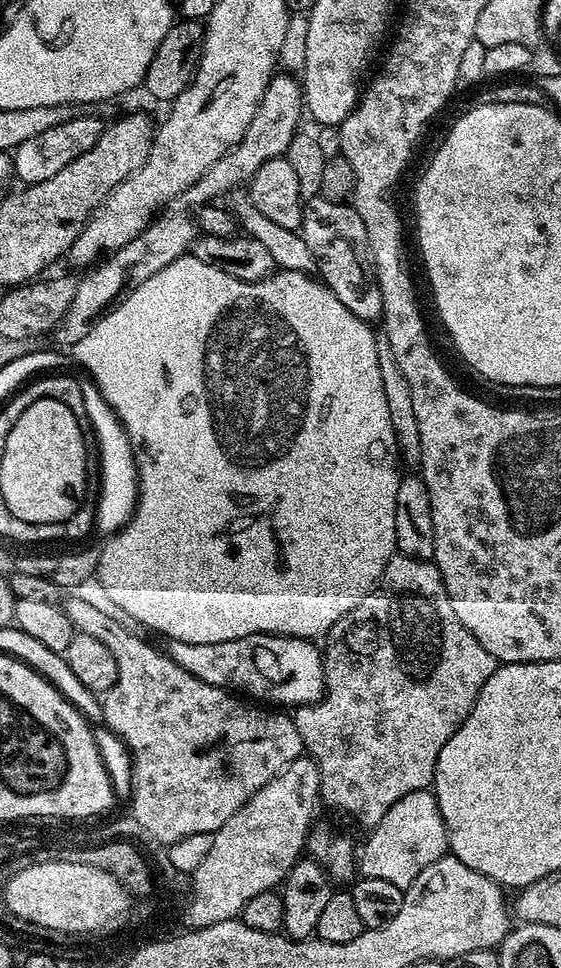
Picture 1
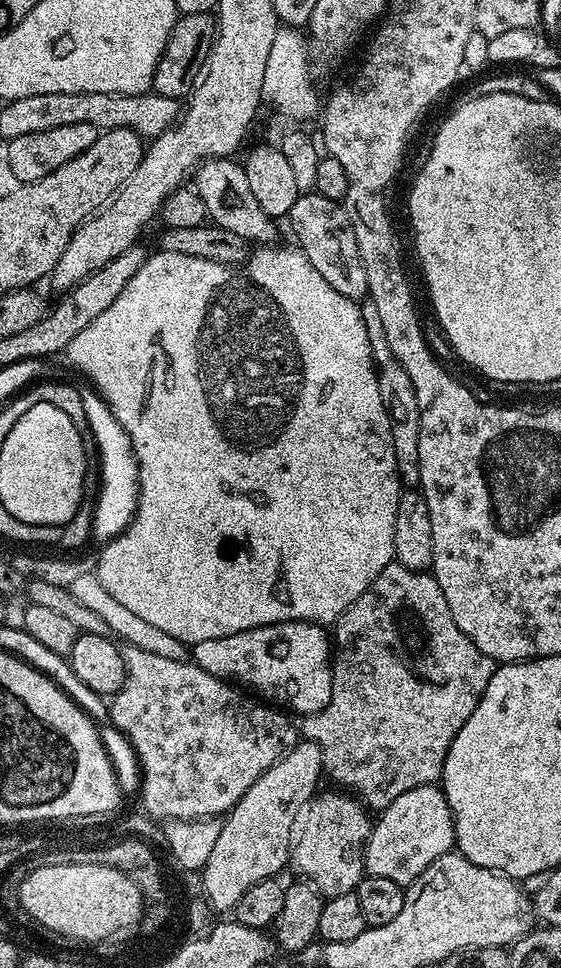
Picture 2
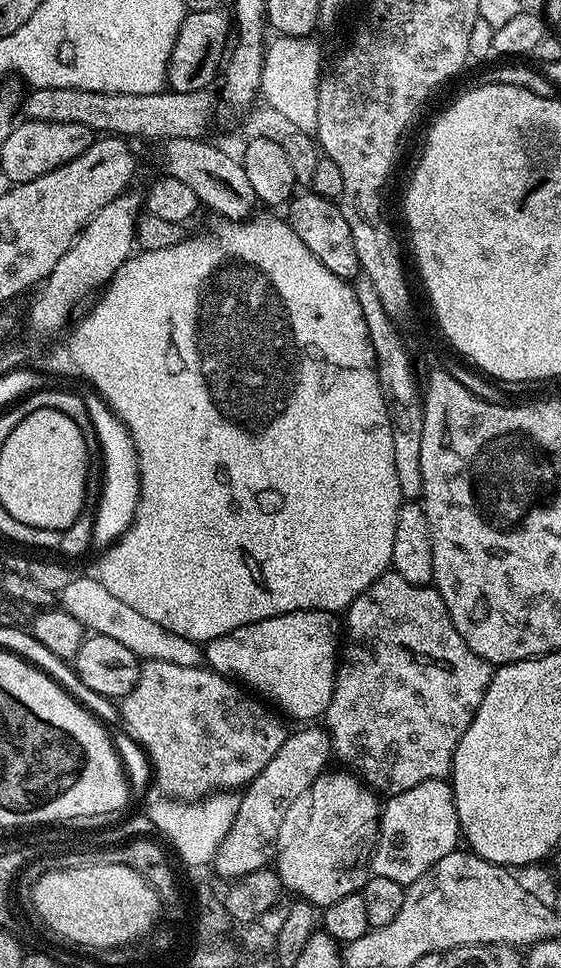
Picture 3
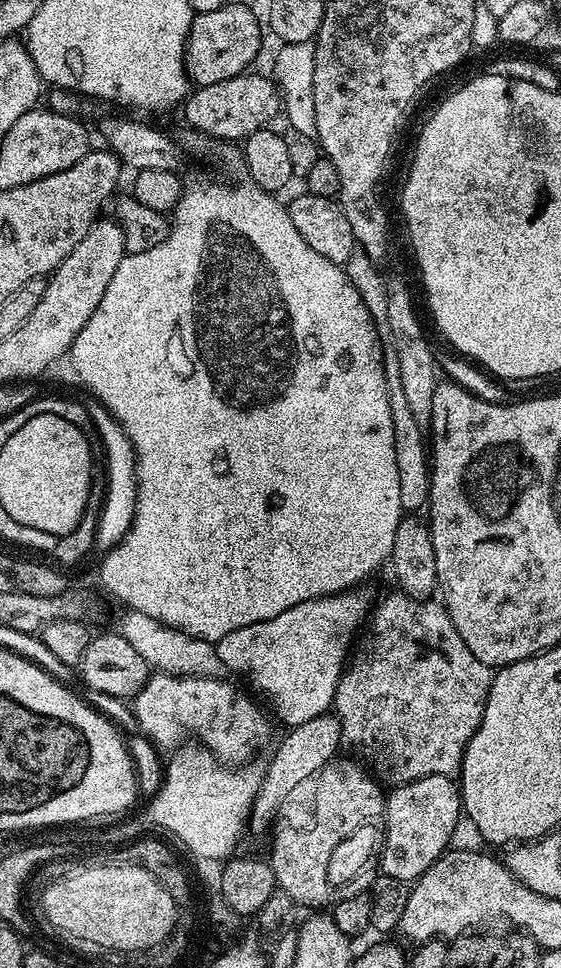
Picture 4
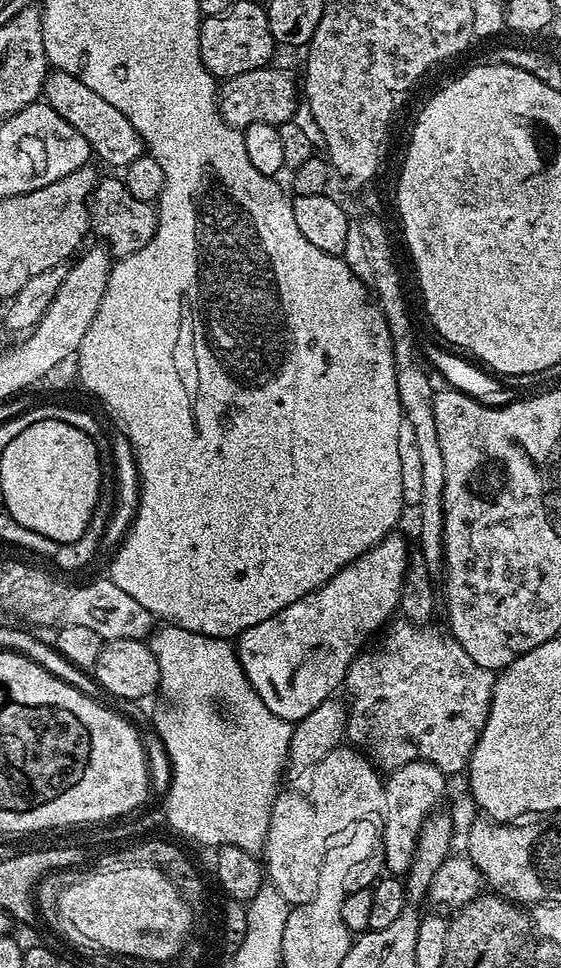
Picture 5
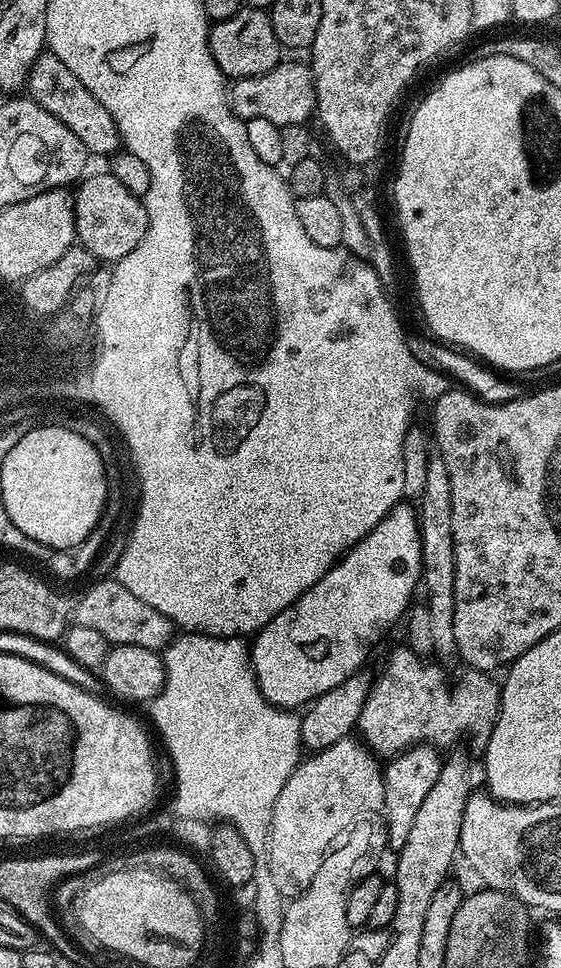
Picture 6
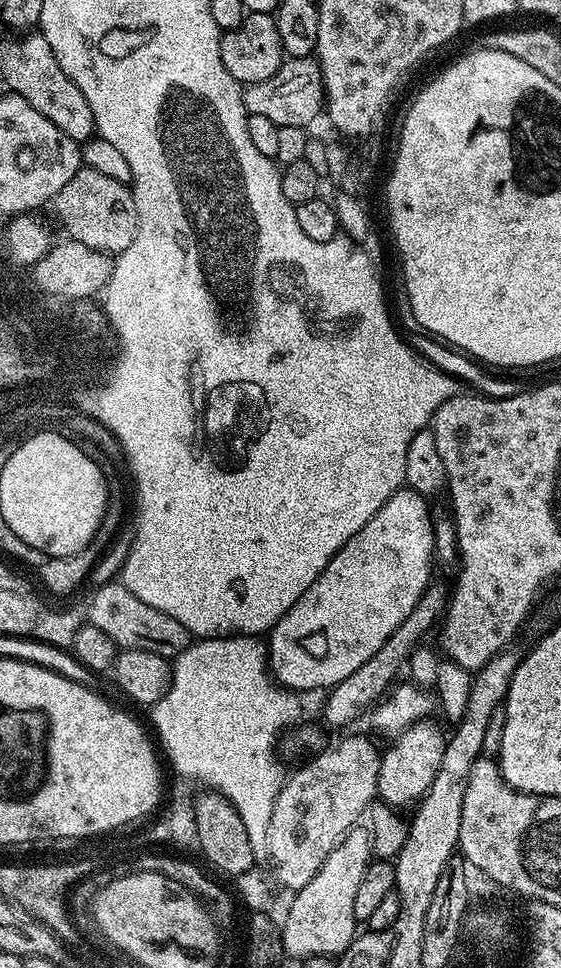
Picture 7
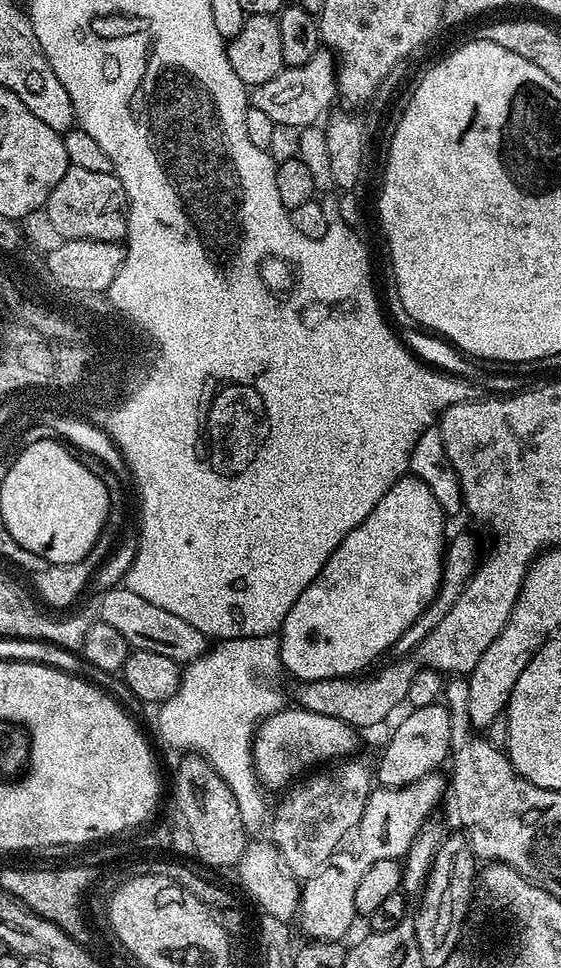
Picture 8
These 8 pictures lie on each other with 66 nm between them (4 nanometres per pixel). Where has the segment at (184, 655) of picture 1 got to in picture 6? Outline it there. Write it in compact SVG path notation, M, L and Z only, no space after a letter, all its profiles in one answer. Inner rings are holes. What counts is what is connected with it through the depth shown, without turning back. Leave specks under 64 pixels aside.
M401 502L397 504L396 508L394 510L390 510L390 514L386 514L386 518L382 518L382 522L378 522L378 526L374 526L374 530L370 530L370 534L366 534L366 538L362 538L358 543L354 545L353 548L349 552L344 553L343 556L340 557L339 560L336 561L336 565L332 569L330 569L329 572L326 574L322 574L322 578L318 578L318 582L314 582L314 586L310 586L310 590L306 590L306 594L302 594L301 596L296 599L296 601L288 607L286 610L282 610L278 613L277 616L273 618L273 620L270 621L266 625L265 628L261 628L259 632L255 633L254 639L251 641L250 644L250 659L252 661L252 673L256 675L256 681L258 682L258 686L260 687L260 692L262 695L264 695L265 698L267 698L271 704L274 705L276 708L286 708L289 710L296 710L299 709L299 704L301 706L307 706L312 703L312 701L316 700L321 696L322 694L326 694L326 690L334 690L334 686L338 686L342 682L346 682L346 678L350 678L351 676L355 676L357 672L361 671L365 667L364 663L368 660L368 655L372 652L372 647L375 646L376 643L379 642L380 639L383 638L384 635L387 634L388 631L391 630L392 627L395 626L396 623L401 623L402 617L407 613L410 605L413 603L414 597L412 595L415 594L416 588L418 592L418 585L421 583L422 577L420 575L420 567L422 566L422 542L420 541L420 521L418 519L418 512L415 507L412 508L410 505L411 503L408 502Z

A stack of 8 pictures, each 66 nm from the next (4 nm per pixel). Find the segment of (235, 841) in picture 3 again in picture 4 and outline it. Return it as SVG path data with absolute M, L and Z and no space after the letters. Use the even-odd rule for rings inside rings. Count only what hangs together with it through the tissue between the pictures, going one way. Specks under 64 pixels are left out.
M334 714L310 718L310 722L302 722L298 726L288 728L285 733L280 740L280 745L276 748L276 753L272 756L272 761L266 764L266 769L263 771L261 788L257 792L257 798L252 808L250 819L252 828L271 829L276 815L279 813L279 806L285 801L290 790L302 779L309 778L324 764L332 760L342 748L340 720Z

